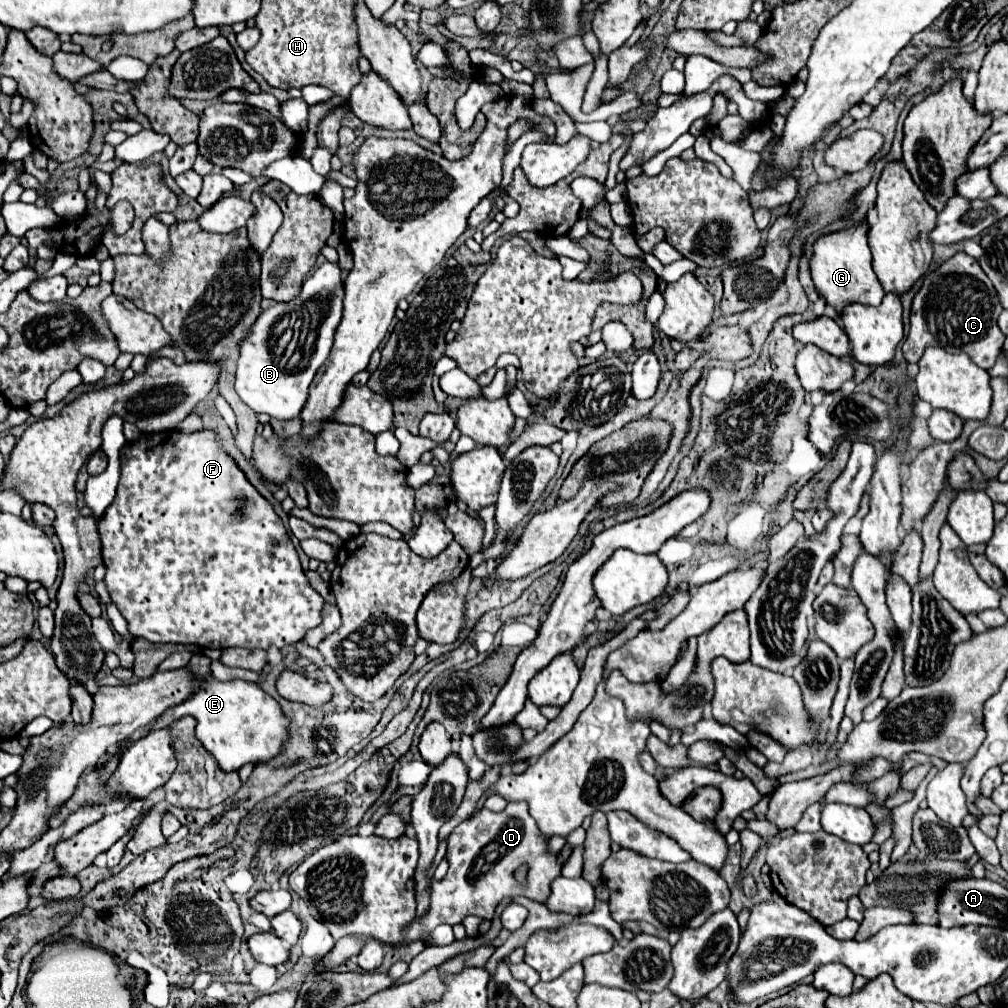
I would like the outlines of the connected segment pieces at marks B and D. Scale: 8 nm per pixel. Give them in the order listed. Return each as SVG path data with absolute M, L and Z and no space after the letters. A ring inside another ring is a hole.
M325 262L305 280L299 296L289 302L277 302L259 314L249 334L239 342L235 380L237 394L251 410L257 414L265 412L279 420L295 418L301 412L307 400L309 384L313 382L315 372L327 360L333 346L335 330L343 318L343 296L345 288L339 266L335 262ZM315 300L325 300L327 308L315 308ZM283 316L289 316L289 326L281 332L275 332L275 322Z
M511 802L511 804L507 804L507 808L503 812L491 812L487 808L477 810L469 820L461 822L451 832L449 846L447 846L447 856L449 856L449 872L443 880L433 882L429 910L423 916L413 918L411 924L405 926L405 930L403 930L405 932L405 944L399 944L399 946L407 946L407 944L423 938L425 934L433 932L435 926L439 926L439 924L451 924L451 926L459 924L469 914L491 920L495 906L503 898L527 896L535 902L543 902L549 896L553 878L557 878L561 874L561 864L557 862L555 854L547 854L547 838L541 838L541 834L537 830L537 824L531 818L525 802ZM521 864L529 866L529 886L525 890L521 890L521 886L517 886L517 882L513 880L513 870L517 870L517 866L521 866Z

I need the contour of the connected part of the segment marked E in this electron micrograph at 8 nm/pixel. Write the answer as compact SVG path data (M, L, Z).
M207 678L185 702L163 714L157 724L159 728L165 728L169 722L185 714L197 720L197 740L217 758L219 768L225 772L239 770L247 762L257 764L277 756L287 734L287 718L283 716L281 706L269 694L265 694L259 684L247 680L219 682L215 678Z

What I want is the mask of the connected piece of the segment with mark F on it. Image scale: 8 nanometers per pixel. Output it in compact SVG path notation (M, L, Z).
M165 430L157 434L143 434L131 444L125 444L119 450L121 462L121 480L117 486L115 500L107 506L103 516L97 520L97 530L101 538L103 564L107 568L105 584L111 594L111 602L119 608L123 618L127 620L129 632L135 638L145 638L149 642L173 642L173 644L195 644L201 648L229 648L241 646L247 650L267 650L269 646L283 648L287 644L299 642L307 630L315 628L321 622L321 606L323 598L311 588L297 550L281 522L275 514L273 506L255 490L255 486L247 480L245 472L235 464L235 460L223 450L221 436L215 430L197 430L191 434L183 434L179 430Z

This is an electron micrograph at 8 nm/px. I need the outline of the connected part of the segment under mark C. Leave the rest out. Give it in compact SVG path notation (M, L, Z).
M957 252L953 258L943 262L935 274L927 272L923 278L923 284L913 298L911 330L903 344L903 354L907 362L915 364L927 346L939 346L949 352L965 352L977 366L989 370L1005 342L1005 336L997 326L1001 312L1003 306L997 290L981 270L979 262L965 252Z

